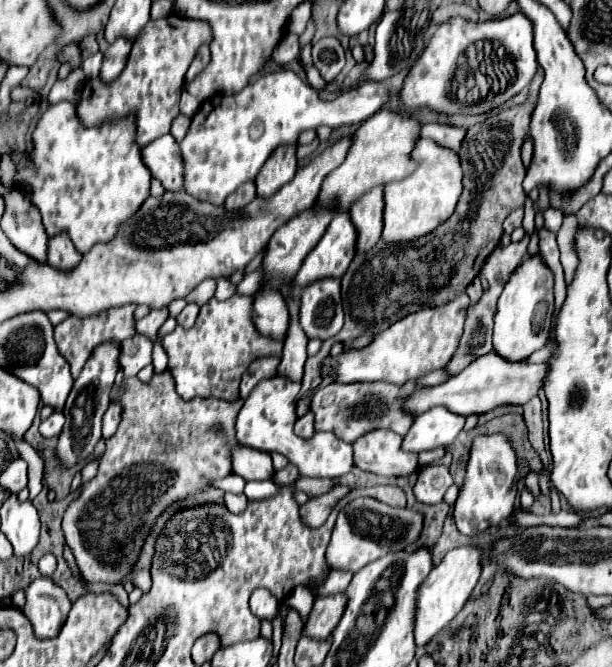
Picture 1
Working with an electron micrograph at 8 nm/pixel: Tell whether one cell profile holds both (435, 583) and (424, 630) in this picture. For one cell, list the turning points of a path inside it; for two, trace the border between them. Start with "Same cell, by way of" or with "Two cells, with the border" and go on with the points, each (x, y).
Same cell, by way of (427, 607)

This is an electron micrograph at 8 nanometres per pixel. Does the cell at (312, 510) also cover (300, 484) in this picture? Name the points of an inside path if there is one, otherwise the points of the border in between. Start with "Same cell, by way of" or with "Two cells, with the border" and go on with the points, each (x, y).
Two cells, with the border (310, 499), (324, 495), (327, 491), (331, 491), (331, 489), (334, 489), (341, 483)

